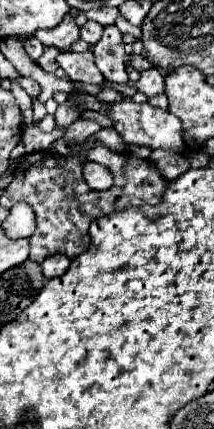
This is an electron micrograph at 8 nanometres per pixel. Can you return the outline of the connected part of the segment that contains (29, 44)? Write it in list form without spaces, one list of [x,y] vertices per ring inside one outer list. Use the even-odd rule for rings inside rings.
[[[29,37],[29,39],[25,41],[25,51],[27,51],[27,55],[35,61],[35,59],[41,57],[41,53],[43,53],[43,45],[41,45],[41,41],[39,41],[37,37]]]

